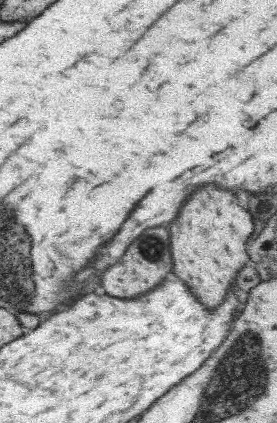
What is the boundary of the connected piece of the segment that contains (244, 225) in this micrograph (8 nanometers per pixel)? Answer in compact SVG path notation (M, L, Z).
M215 187L197 189L181 207L173 223L169 223L173 273L189 287L189 293L209 311L223 303L237 271L249 261L245 253L247 237L253 231L249 212L237 207L237 199L229 191Z

